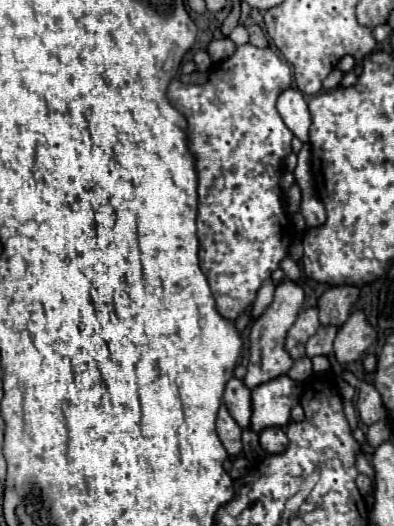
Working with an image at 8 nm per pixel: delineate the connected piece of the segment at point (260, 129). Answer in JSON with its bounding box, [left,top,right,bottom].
[168,44,294,320]

